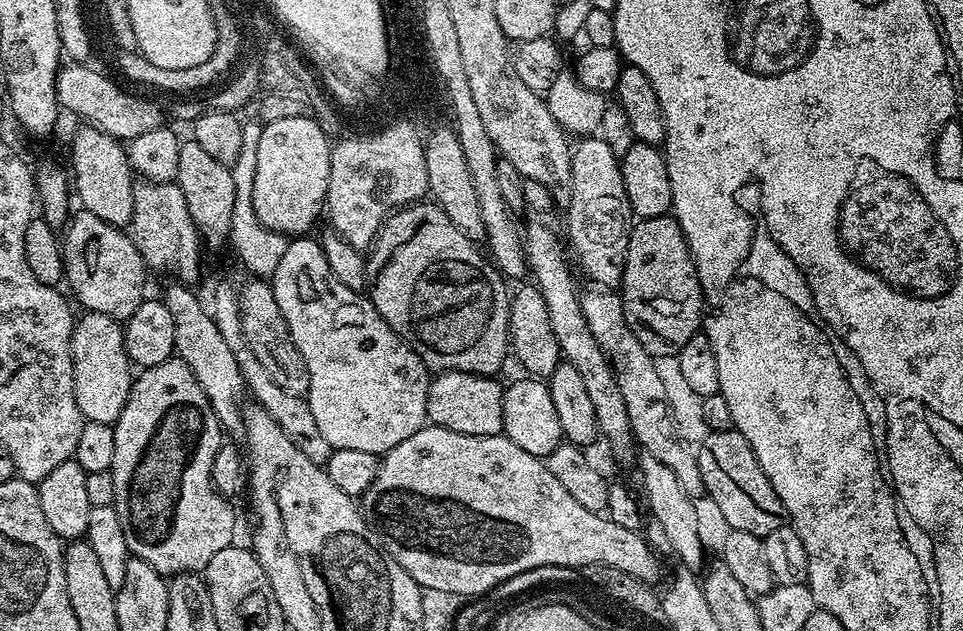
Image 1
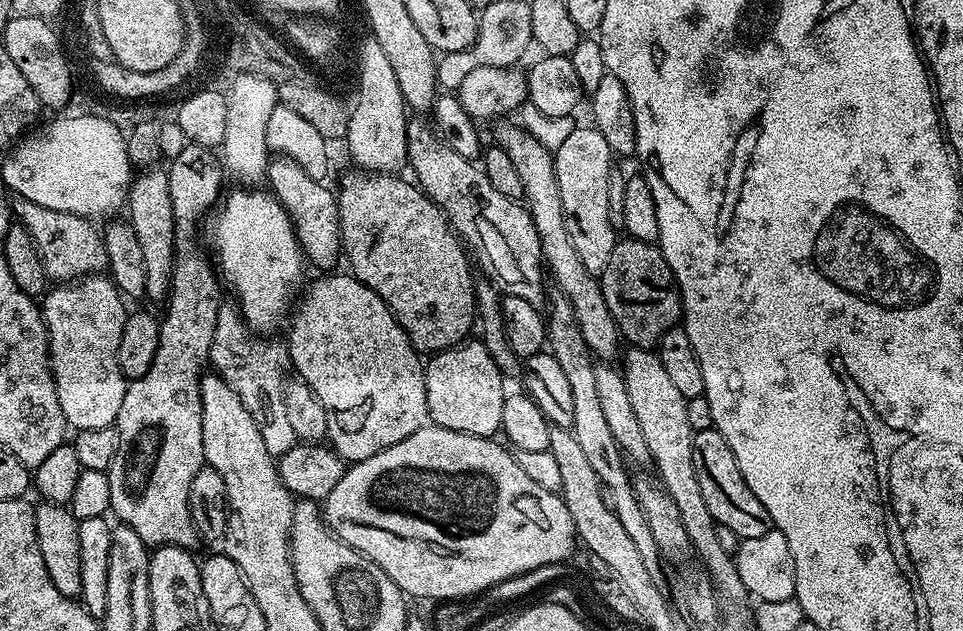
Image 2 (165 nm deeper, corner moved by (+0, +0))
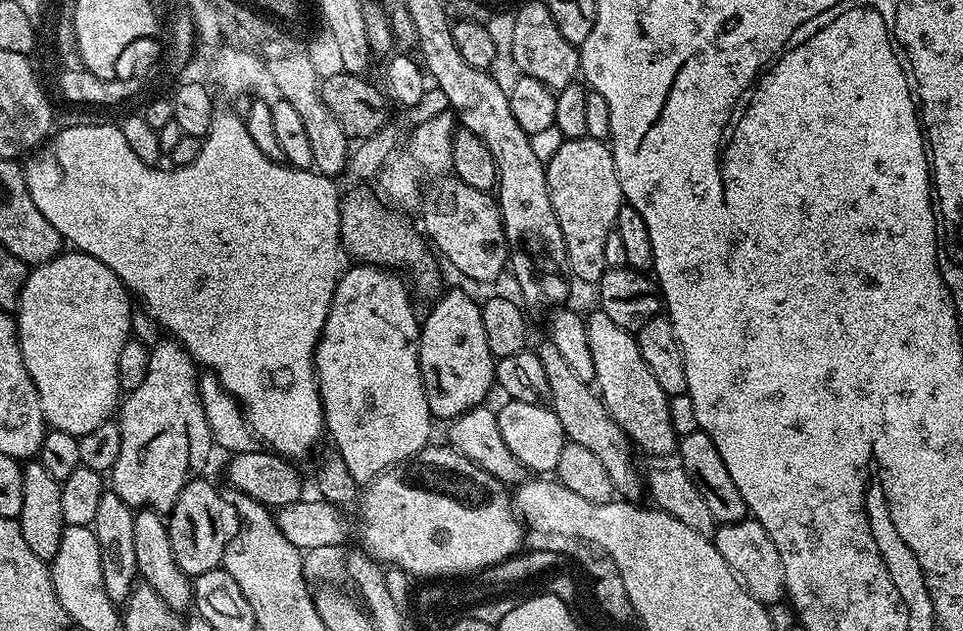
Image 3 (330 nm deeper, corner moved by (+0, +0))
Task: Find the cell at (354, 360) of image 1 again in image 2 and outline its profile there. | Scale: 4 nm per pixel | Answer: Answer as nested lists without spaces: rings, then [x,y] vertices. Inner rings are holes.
[[[336,274],[321,275],[324,277],[314,281],[305,290],[304,297],[302,292],[291,317],[292,329],[286,335],[286,343],[291,367],[294,372],[296,368],[300,375],[297,377],[303,383],[311,386],[322,410],[326,410],[331,447],[345,462],[355,462],[402,442],[402,438],[410,438],[410,434],[429,423],[425,365],[421,353],[416,351],[386,302],[382,302],[370,286],[351,274],[332,275]]]

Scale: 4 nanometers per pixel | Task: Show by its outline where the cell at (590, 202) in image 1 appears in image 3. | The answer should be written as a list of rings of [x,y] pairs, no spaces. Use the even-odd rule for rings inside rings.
[[[589,135],[564,140],[558,146],[558,154],[547,160],[546,167],[550,206],[554,206],[558,226],[562,226],[569,273],[592,286],[599,285],[609,269],[605,259],[606,238],[614,231],[618,210],[625,203],[612,149],[605,141]]]

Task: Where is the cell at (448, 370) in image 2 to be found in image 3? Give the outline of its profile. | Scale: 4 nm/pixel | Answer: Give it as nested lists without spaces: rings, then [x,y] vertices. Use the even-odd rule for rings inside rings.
[[[460,288],[450,289],[420,326],[420,373],[433,417],[451,422],[471,408],[481,407],[496,382],[496,361],[486,342],[478,300]]]

